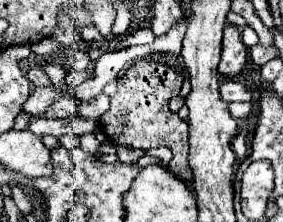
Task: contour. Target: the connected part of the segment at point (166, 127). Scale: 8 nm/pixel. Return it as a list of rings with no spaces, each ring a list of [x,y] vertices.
[[[136,64],[130,66],[118,78],[118,90],[110,98],[108,112],[100,118],[106,136],[116,142],[134,149],[148,150],[154,146],[166,146],[172,150],[174,158],[168,170],[180,180],[190,180],[192,170],[188,168],[188,124],[174,112],[170,112],[170,98],[178,96],[184,82],[184,74],[166,64]]]

